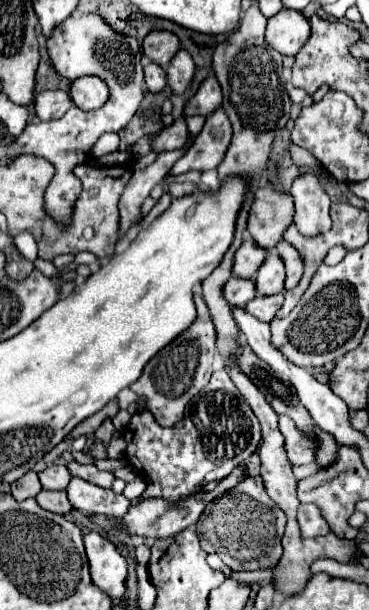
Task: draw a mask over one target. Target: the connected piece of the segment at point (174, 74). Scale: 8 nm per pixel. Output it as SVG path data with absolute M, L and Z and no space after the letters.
M180 49L174 55L172 63L168 65L168 87L170 87L170 91L174 95L186 95L186 91L190 89L190 83L194 79L194 73L196 73L196 65L194 65L190 53Z

